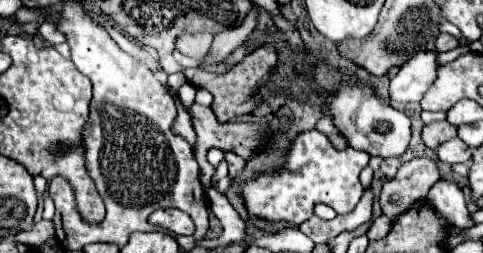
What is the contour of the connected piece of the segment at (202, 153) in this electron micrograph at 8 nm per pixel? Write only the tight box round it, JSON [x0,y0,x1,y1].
[188,104,268,189]

